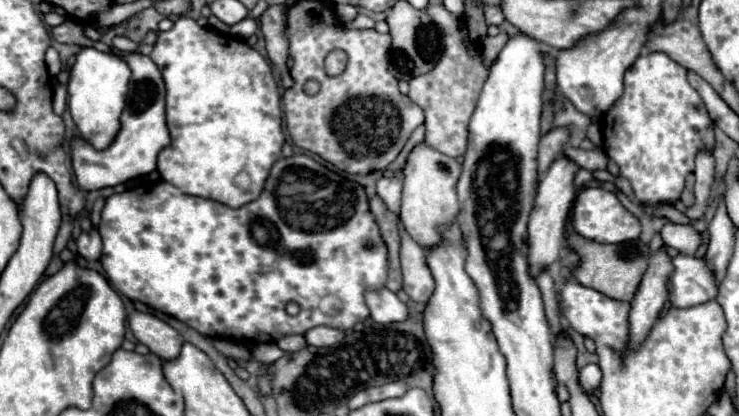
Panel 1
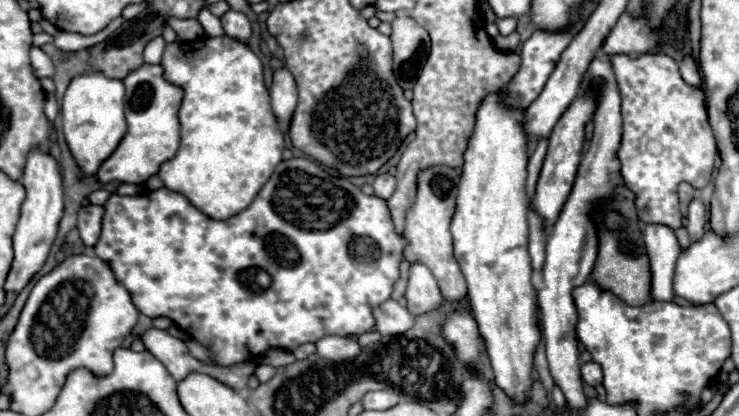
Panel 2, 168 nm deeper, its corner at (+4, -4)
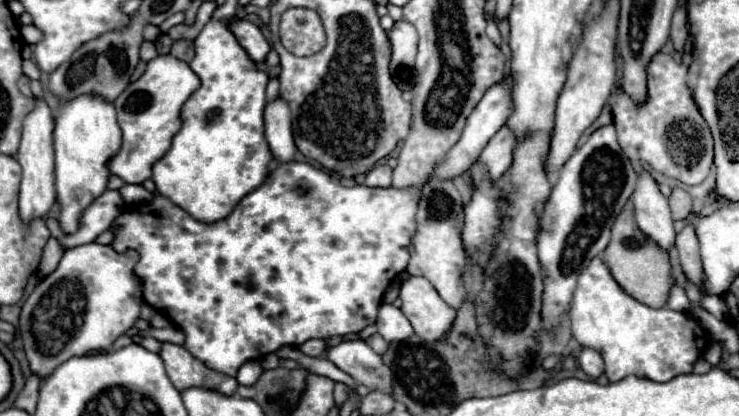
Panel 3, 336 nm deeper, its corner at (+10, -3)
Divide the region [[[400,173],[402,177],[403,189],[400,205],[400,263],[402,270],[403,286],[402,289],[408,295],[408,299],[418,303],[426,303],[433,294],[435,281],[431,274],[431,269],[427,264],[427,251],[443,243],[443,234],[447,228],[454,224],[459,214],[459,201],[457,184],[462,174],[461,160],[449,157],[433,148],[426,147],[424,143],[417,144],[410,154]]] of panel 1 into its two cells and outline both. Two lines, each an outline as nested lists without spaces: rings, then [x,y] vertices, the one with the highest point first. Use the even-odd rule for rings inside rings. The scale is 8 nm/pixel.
[[[424,143],[417,144],[408,155],[400,173],[403,183],[400,223],[411,239],[428,251],[443,243],[443,234],[459,214],[457,184],[462,174],[462,163],[426,147]]]
[[[400,225],[399,230],[402,289],[411,301],[425,304],[435,289],[435,281],[427,264],[427,251],[411,239],[404,226]]]

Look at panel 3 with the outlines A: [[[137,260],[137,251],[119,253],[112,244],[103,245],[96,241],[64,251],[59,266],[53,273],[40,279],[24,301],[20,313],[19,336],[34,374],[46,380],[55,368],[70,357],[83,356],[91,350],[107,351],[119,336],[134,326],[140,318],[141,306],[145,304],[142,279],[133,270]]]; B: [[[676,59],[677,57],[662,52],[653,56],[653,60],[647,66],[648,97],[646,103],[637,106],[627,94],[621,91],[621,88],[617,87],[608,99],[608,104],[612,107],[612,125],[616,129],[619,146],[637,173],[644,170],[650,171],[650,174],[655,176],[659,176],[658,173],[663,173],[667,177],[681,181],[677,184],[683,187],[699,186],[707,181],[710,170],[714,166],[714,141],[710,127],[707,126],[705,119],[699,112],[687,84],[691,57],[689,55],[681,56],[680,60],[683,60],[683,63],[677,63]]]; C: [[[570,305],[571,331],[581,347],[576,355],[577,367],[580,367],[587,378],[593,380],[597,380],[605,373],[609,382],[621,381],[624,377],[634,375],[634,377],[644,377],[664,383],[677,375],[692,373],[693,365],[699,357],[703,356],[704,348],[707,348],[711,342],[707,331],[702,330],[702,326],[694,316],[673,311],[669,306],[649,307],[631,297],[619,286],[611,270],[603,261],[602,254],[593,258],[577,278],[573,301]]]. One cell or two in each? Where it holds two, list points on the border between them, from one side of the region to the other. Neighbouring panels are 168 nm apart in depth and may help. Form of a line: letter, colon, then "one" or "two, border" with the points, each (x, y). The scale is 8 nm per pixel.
A: one
B: one
C: two, border (581, 348), (593, 348), (601, 355), (604, 372)

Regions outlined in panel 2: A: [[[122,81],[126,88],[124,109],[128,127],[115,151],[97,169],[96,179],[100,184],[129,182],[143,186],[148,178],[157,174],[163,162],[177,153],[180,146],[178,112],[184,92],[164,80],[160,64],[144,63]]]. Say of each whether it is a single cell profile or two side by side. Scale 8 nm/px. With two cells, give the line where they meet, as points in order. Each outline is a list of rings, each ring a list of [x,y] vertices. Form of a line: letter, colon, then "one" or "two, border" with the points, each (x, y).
A: one

